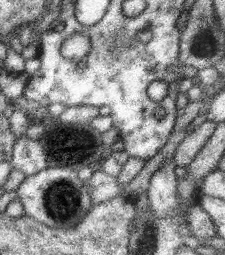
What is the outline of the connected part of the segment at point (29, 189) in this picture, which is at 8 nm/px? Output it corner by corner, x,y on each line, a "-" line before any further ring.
49,166
38,174
27,176
17,194
26,215
48,226
66,230
76,228
96,204
88,182
80,180
77,170
68,166

